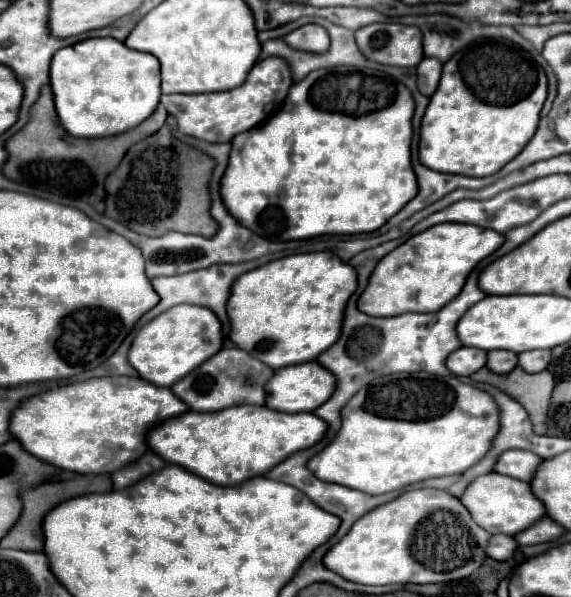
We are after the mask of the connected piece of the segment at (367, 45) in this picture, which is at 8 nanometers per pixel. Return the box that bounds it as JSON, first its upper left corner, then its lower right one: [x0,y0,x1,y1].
[355,24,423,68]

